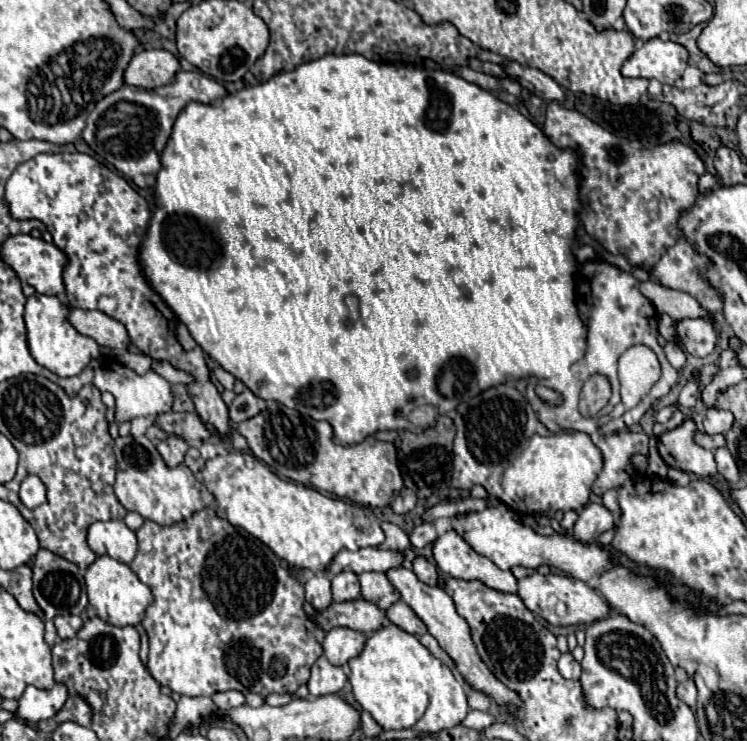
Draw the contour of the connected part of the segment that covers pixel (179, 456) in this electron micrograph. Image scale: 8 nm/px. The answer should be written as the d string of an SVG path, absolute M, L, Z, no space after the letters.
M169 435L167 439L163 439L163 441L157 445L161 457L165 459L165 463L167 463L169 467L175 467L175 465L183 463L183 455L185 455L187 447L189 447L189 445L185 443L185 439L183 439L183 437L177 437L177 435Z

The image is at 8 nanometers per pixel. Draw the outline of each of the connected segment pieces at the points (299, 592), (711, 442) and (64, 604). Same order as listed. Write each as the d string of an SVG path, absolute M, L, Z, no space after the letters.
M207 507L195 515L191 515L189 519L169 525L169 527L161 527L153 521L145 521L141 525L141 529L137 529L137 555L135 559L129 563L129 567L137 573L137 577L151 589L153 593L153 603L149 605L149 609L145 611L145 619L141 621L147 637L149 637L149 671L153 675L153 679L165 687L169 687L171 691L179 693L179 695L189 695L189 697L197 697L197 695L207 695L211 697L217 691L241 691L241 693L257 693L257 695L269 695L269 693L295 693L299 685L305 685L309 679L309 669L315 663L315 659L323 653L323 637L325 631L321 631L303 611L303 585L287 571L281 567L281 559L265 545L261 543L257 537L249 535L245 529L237 529L233 527L227 519L217 517L213 507Z
M697 433L695 435L695 441L697 445L701 445L703 449L719 449L719 447L725 447L725 437L723 435L707 435L707 433Z
M39 549L33 561L33 597L43 611L45 619L53 619L57 615L79 615L87 607L87 591L83 581L83 571L71 561L47 551Z

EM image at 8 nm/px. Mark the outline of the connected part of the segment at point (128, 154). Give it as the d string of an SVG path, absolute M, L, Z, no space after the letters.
M181 71L175 83L157 89L139 89L123 85L103 97L87 117L83 139L105 161L109 161L123 177L131 179L139 189L153 189L161 169L161 153L173 131L179 111L189 101L213 103L225 95L225 87L201 71Z

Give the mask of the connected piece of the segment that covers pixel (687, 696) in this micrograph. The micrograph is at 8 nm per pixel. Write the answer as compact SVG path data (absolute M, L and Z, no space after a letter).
M687 679L685 683L679 683L677 687L677 697L681 701L685 701L691 709L695 709L695 701L697 701L697 689L695 689L695 683L693 679Z

